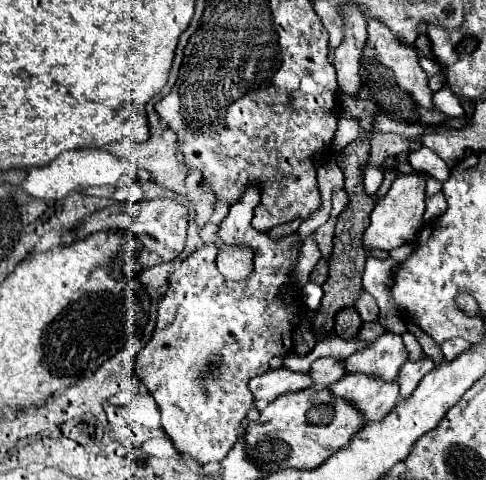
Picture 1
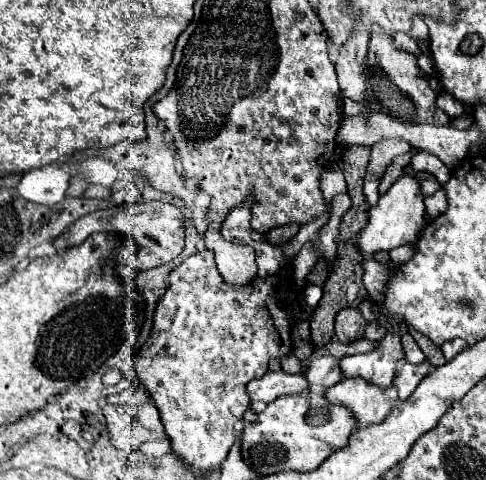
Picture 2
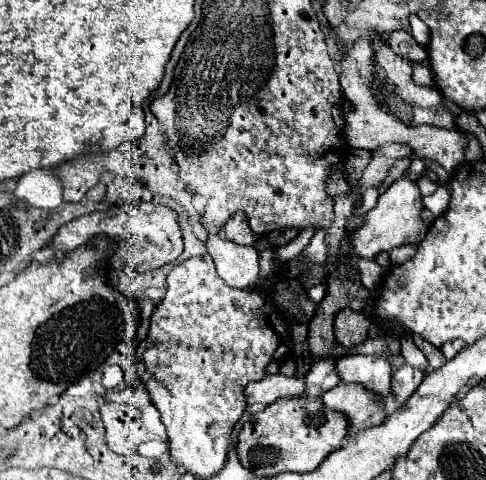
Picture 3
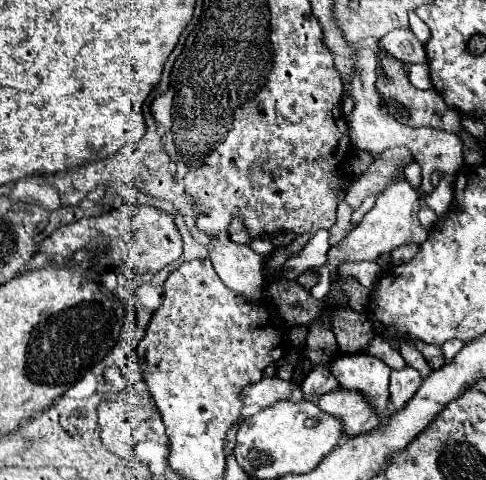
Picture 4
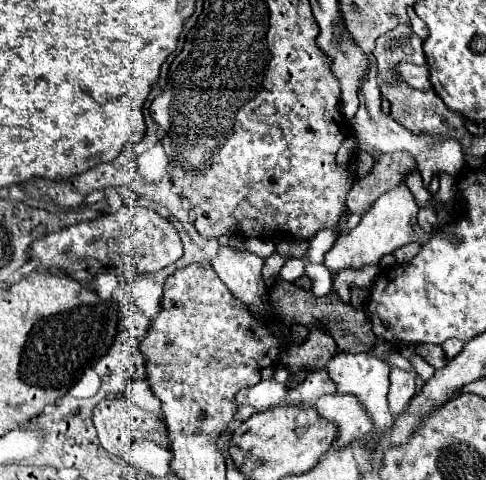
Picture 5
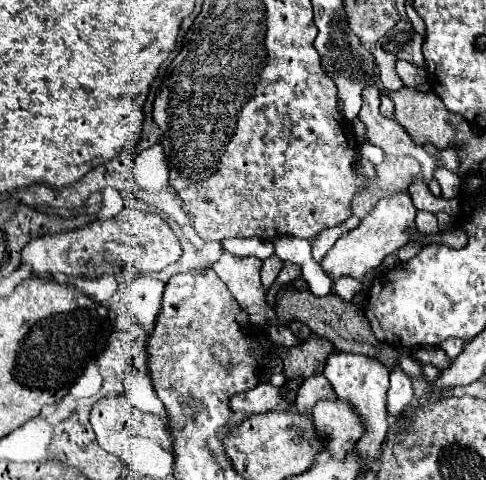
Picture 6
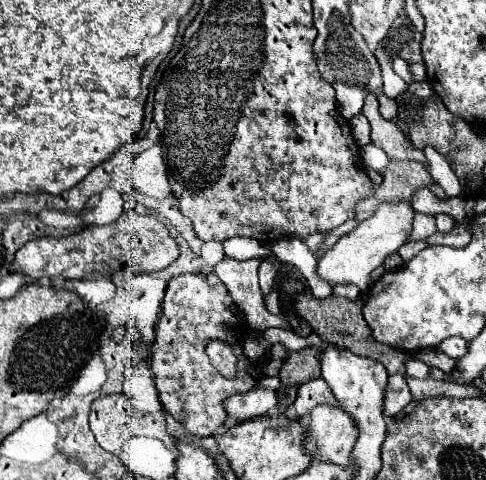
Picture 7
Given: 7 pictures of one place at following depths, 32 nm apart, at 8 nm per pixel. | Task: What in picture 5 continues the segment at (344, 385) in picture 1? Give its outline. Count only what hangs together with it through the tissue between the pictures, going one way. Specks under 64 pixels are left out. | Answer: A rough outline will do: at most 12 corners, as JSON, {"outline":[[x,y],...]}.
{"outline":[[322,396],[314,408],[336,428],[332,450],[372,432],[350,396]]}

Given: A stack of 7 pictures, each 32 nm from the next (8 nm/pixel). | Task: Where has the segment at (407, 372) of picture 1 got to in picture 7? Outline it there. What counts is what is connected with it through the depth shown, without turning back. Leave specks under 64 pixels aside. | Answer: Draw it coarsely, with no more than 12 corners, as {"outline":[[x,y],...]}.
{"outline":[[394,374],[384,392],[384,416],[396,416],[412,394]]}

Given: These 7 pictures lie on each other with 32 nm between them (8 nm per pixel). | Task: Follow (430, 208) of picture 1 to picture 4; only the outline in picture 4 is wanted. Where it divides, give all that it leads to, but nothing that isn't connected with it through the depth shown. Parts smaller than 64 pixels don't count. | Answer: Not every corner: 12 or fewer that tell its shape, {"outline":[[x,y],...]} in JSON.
{"outline":[[442,178],[424,199],[438,216],[454,200],[452,180]]}

